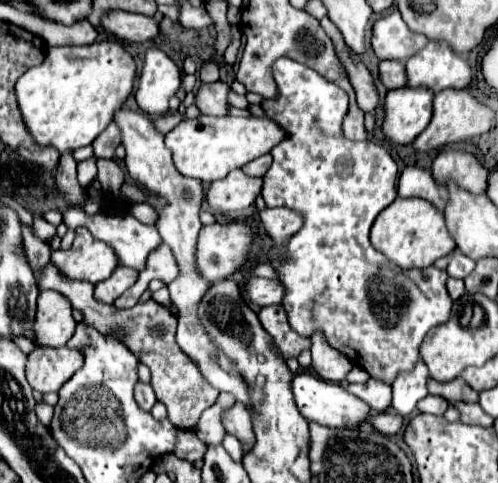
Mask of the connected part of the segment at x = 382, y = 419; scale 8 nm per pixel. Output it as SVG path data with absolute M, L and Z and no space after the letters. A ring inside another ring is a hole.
M381 413L381 415L369 417L367 421L371 421L373 427L384 435L393 435L403 429L403 418L395 413Z

